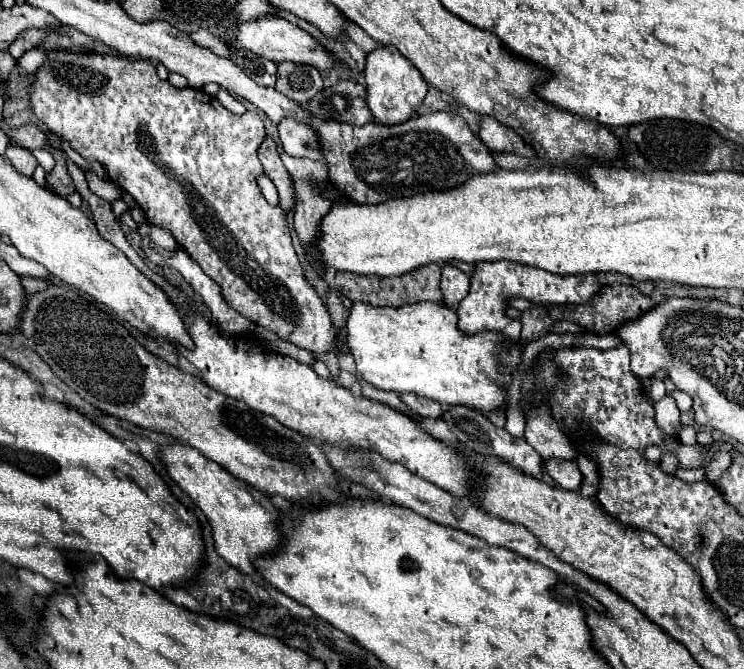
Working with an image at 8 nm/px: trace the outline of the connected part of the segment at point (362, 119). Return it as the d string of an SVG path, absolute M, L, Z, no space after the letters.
M341 80L335 86L323 88L311 102L305 104L323 118L339 118L339 122L355 122L363 126L373 120L367 108L367 90L355 80Z

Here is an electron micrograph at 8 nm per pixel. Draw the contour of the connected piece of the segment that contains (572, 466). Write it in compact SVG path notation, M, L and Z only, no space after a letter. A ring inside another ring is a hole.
M557 458L547 460L545 462L545 474L565 490L579 490L581 480L583 480L583 474L581 474L575 460L569 460L569 462L563 462Z

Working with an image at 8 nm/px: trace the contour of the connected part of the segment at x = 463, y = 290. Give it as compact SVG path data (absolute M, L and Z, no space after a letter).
M443 266L443 276L441 276L441 292L443 292L443 300L447 306L455 306L459 304L467 292L469 292L469 276L465 272L461 272L455 266Z

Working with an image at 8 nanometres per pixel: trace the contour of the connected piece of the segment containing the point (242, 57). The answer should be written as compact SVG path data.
M235 52L233 62L247 76L251 76L255 82L259 82L259 86L273 86L275 84L275 72L277 72L275 62L271 62L263 56L257 56L253 52Z

